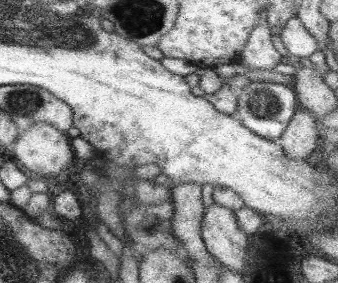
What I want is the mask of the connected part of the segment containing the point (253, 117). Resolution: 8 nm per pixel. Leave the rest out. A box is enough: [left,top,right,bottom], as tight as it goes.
[236,79,295,142]

